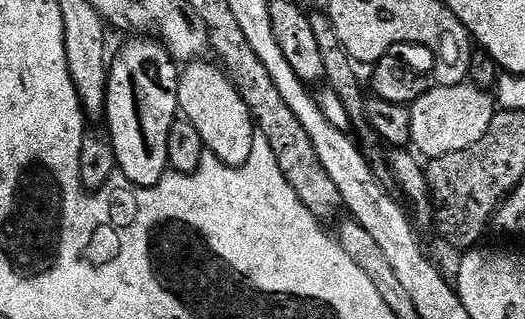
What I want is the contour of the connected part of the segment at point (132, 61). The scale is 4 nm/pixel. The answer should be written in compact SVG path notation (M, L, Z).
M132 38L132 41L111 61L108 69L108 107L106 109L106 126L110 133L116 166L119 175L129 180L129 185L137 189L155 188L159 180L169 171L167 158L167 138L171 126L178 119L180 103L178 102L178 82L180 72L177 61L164 45L155 38Z

